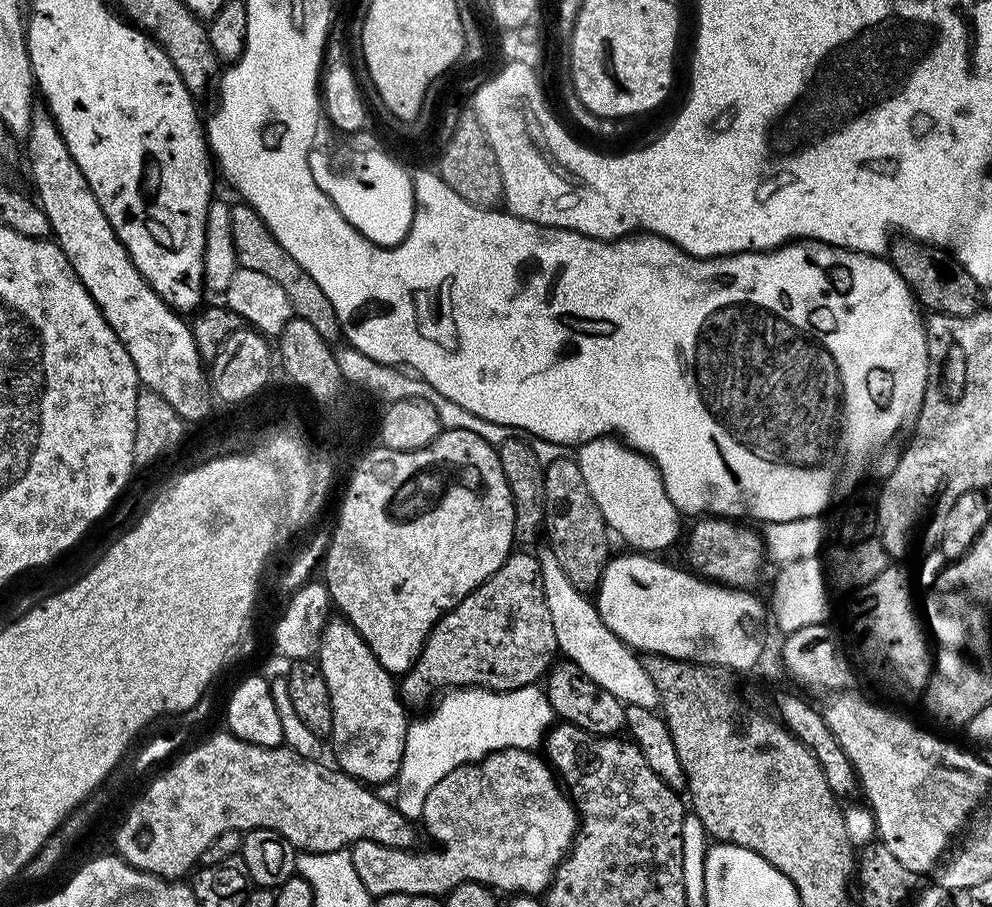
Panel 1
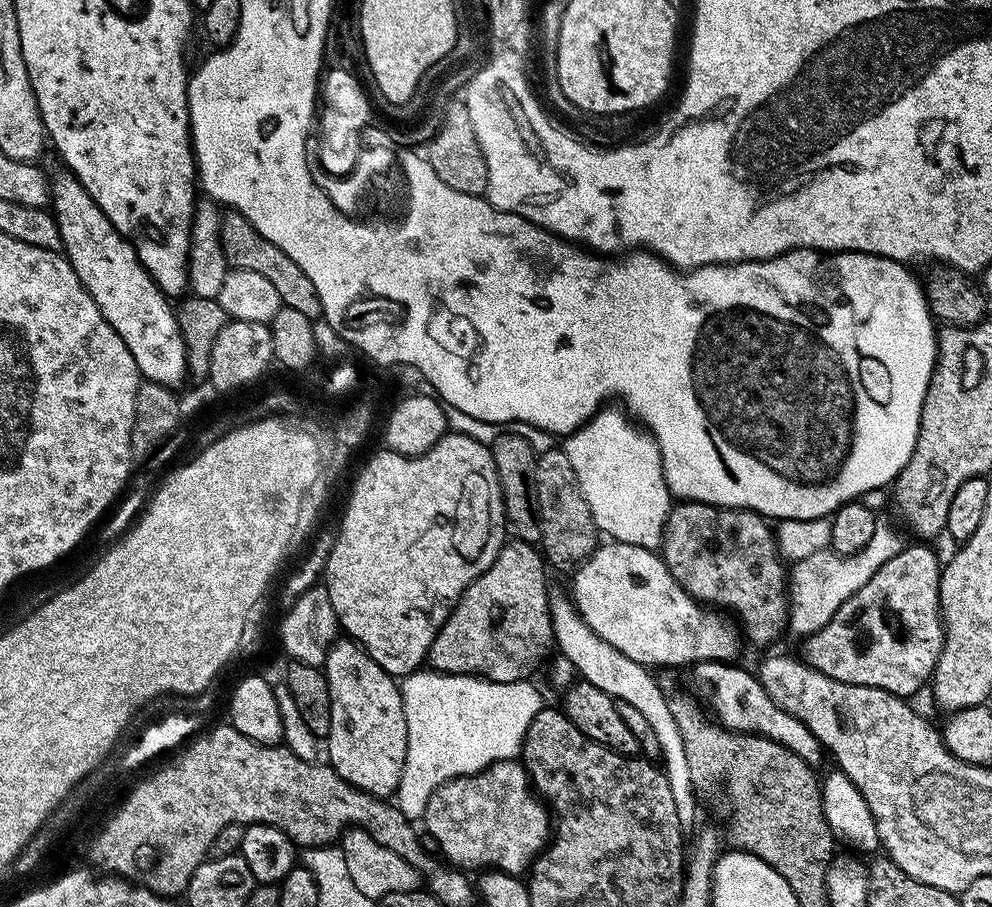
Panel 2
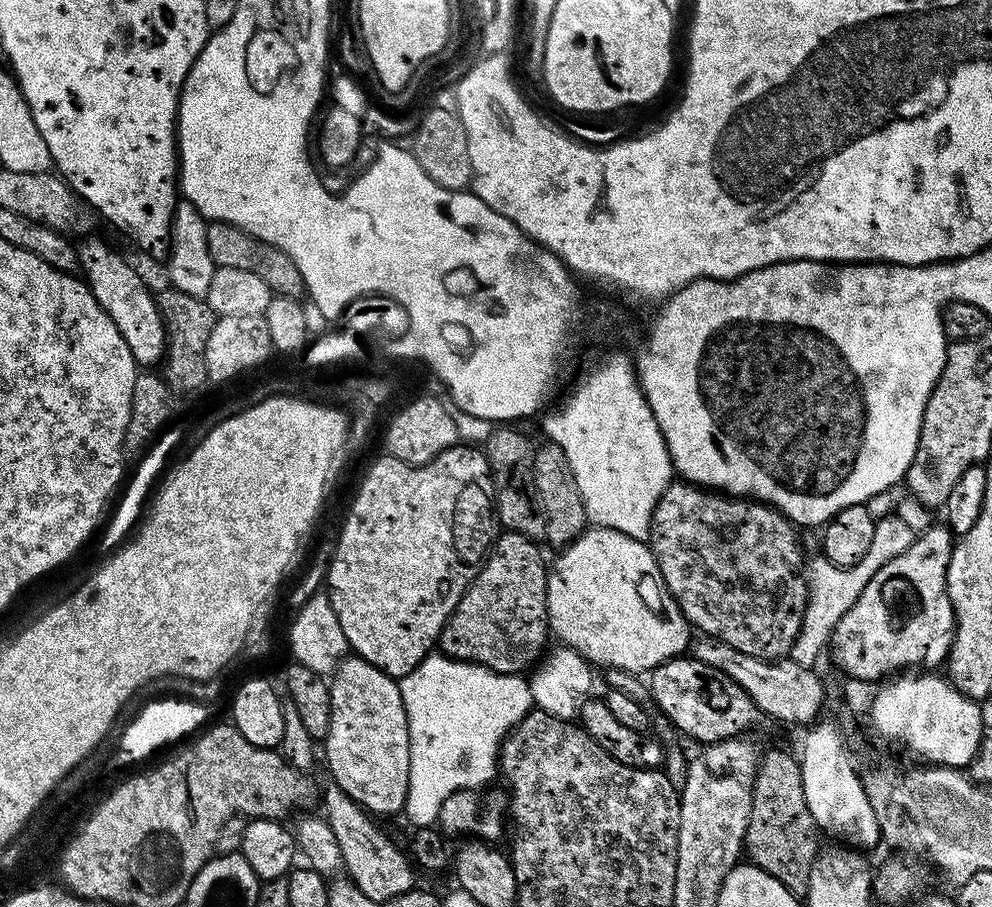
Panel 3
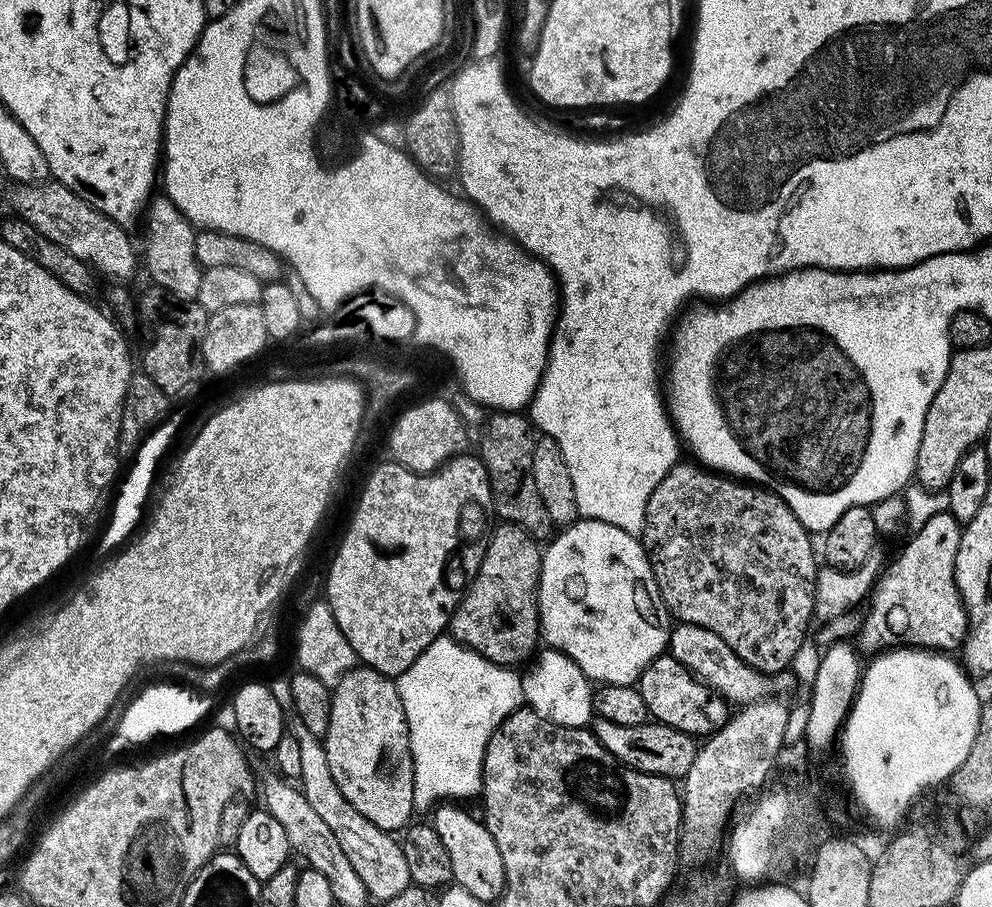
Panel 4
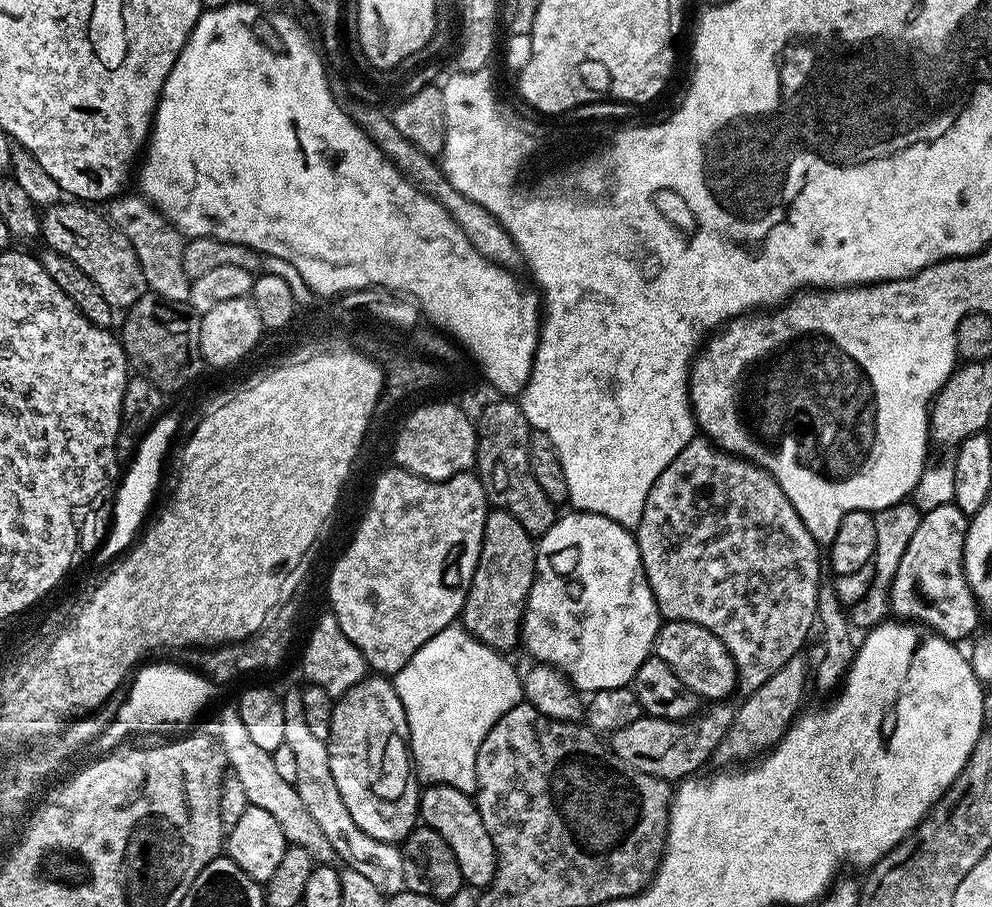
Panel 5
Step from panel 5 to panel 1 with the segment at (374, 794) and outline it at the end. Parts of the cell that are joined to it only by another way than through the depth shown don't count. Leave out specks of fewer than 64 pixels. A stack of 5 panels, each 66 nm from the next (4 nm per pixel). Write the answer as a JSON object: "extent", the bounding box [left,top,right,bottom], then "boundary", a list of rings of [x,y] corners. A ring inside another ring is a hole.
{"extent":[318,618,410,786],"boundary":[[[343,618],[329,619],[322,630],[318,663],[322,670],[322,678],[326,678],[326,690],[330,690],[330,702],[334,714],[330,743],[336,751],[335,763],[340,771],[369,786],[380,786],[376,784],[384,784],[387,780],[388,783],[395,781],[396,775],[400,772],[400,759],[406,746],[410,716],[404,713],[406,705],[398,695],[398,684],[393,673],[385,670],[382,662],[374,658],[362,634],[358,634],[358,630],[354,630],[354,626]]]}

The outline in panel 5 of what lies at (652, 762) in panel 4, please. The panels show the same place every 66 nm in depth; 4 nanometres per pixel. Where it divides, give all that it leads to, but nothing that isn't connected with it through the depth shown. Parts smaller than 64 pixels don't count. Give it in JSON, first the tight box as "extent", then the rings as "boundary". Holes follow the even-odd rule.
{"extent":[610,702,736,782],"boundary":[[[712,702],[703,709],[700,715],[686,720],[667,720],[641,714],[630,726],[611,733],[610,747],[619,760],[626,762],[642,774],[657,776],[660,780],[679,782],[699,773],[707,760],[711,761],[716,754],[716,747],[722,742],[726,730],[736,717],[736,708],[728,702]]]}

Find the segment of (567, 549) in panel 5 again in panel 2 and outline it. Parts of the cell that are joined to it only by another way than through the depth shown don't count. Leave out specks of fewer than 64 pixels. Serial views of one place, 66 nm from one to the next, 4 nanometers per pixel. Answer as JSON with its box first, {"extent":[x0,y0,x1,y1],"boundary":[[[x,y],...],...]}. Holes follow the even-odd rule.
{"extent":[570,542,742,666],"boundary":[[[615,542],[604,543],[601,543],[596,551],[573,571],[577,572],[572,576],[572,592],[570,591],[572,603],[594,634],[626,657],[645,666],[653,666],[652,664],[691,666],[699,664],[701,660],[732,662],[737,659],[736,655],[740,652],[740,644],[742,645],[742,636],[737,625],[727,615],[694,599],[672,577],[663,559],[653,549]]]}

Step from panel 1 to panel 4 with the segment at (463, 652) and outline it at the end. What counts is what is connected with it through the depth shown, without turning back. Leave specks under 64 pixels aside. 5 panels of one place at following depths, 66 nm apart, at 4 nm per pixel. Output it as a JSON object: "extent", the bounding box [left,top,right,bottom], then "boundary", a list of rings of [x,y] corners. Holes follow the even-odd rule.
{"extent":[447,522,542,666],"boundary":[[[507,522],[497,525],[487,537],[480,569],[464,589],[456,613],[448,621],[447,631],[456,643],[482,654],[482,658],[490,662],[520,666],[516,664],[522,663],[528,655],[531,657],[542,640],[536,601],[542,548],[533,536],[522,530],[522,526]]]}

